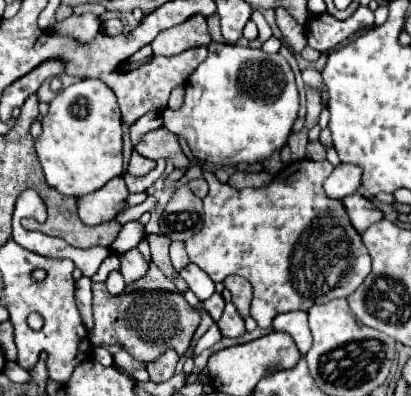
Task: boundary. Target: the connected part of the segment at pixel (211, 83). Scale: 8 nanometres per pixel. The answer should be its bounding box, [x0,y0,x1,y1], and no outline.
[162,41,298,165]

